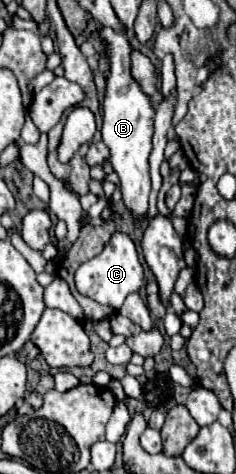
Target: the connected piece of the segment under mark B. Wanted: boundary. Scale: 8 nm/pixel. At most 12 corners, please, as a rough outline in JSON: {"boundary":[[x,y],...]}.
{"boundary":[[125,34],[111,48],[103,142],[127,210],[149,212],[155,108],[131,78]]}

